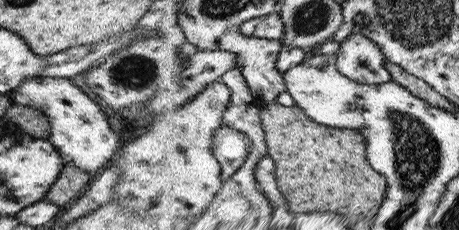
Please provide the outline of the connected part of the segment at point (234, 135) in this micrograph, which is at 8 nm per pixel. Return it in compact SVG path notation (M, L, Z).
M224 125L216 133L215 153L224 166L227 183L247 163L252 150L252 139L244 132Z

